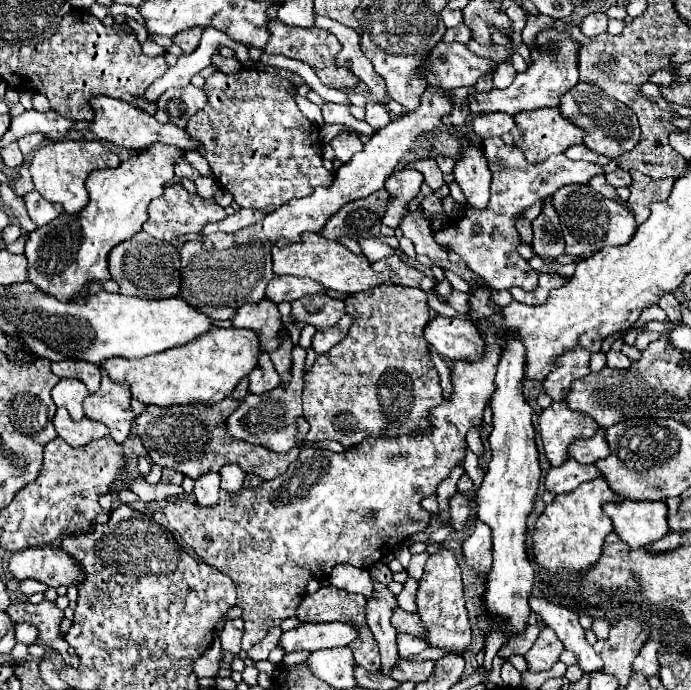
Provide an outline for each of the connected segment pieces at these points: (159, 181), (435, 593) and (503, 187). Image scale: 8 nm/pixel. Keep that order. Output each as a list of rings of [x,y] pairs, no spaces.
[[[152,144],[152,148],[146,150],[134,150],[118,168],[106,168],[96,170],[86,180],[86,190],[90,194],[90,202],[86,208],[82,208],[78,214],[62,214],[50,224],[38,228],[30,234],[30,250],[24,252],[28,258],[28,276],[30,282],[36,284],[40,290],[48,292],[50,296],[58,300],[74,300],[78,292],[86,286],[86,282],[92,280],[108,280],[108,252],[124,242],[130,240],[136,232],[142,230],[144,222],[148,220],[148,204],[152,198],[158,198],[168,184],[174,182],[174,164],[186,156],[184,150],[172,148],[166,144]]]
[[[440,548],[438,552],[430,554],[424,566],[424,576],[420,578],[416,604],[418,604],[418,614],[430,632],[426,638],[430,644],[438,648],[450,648],[452,652],[462,652],[470,644],[470,624],[464,606],[464,586],[462,586],[458,558],[452,550]]]
[[[486,138],[484,152],[490,160],[490,170],[492,170],[492,192],[490,192],[492,196],[488,208],[484,208],[484,212],[476,212],[474,208],[468,208],[464,204],[464,192],[456,182],[452,182],[450,194],[458,204],[462,204],[462,212],[456,218],[452,218],[452,222],[448,222],[442,230],[434,232],[434,240],[444,250],[456,252],[470,270],[474,270],[478,276],[482,276],[488,282],[490,288],[510,290],[518,286],[522,290],[532,292],[536,290],[538,274],[518,254],[520,234],[514,226],[516,216],[522,210],[534,206],[538,200],[556,192],[560,184],[584,184],[592,176],[604,174],[604,168],[590,164],[586,160],[568,160],[564,154],[554,154],[544,162],[532,166],[526,162],[524,154],[518,148],[506,146],[500,138]]]

